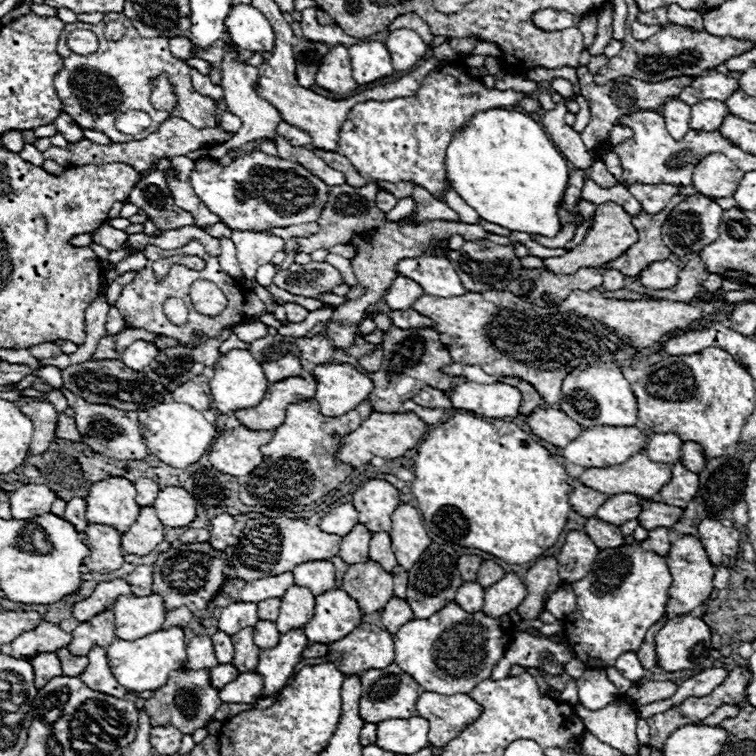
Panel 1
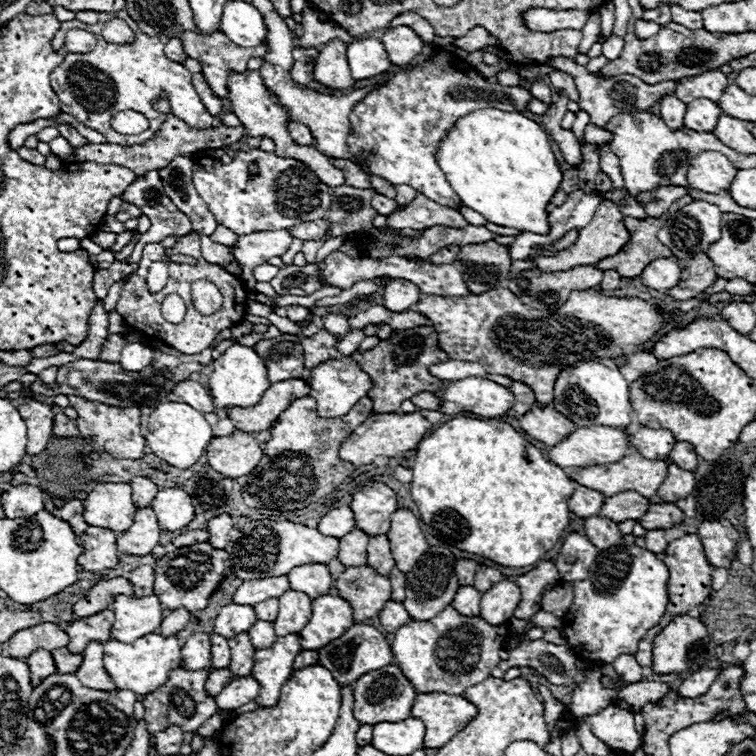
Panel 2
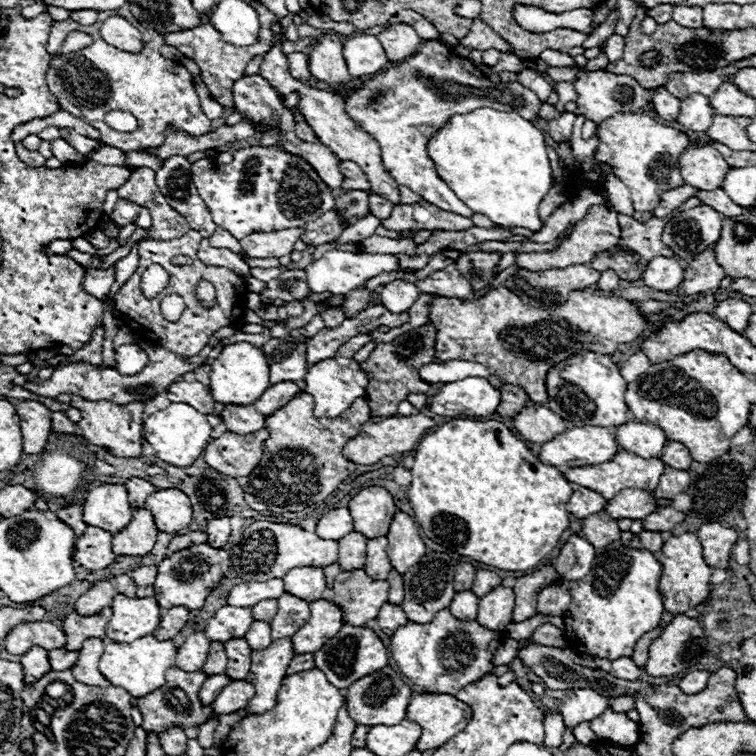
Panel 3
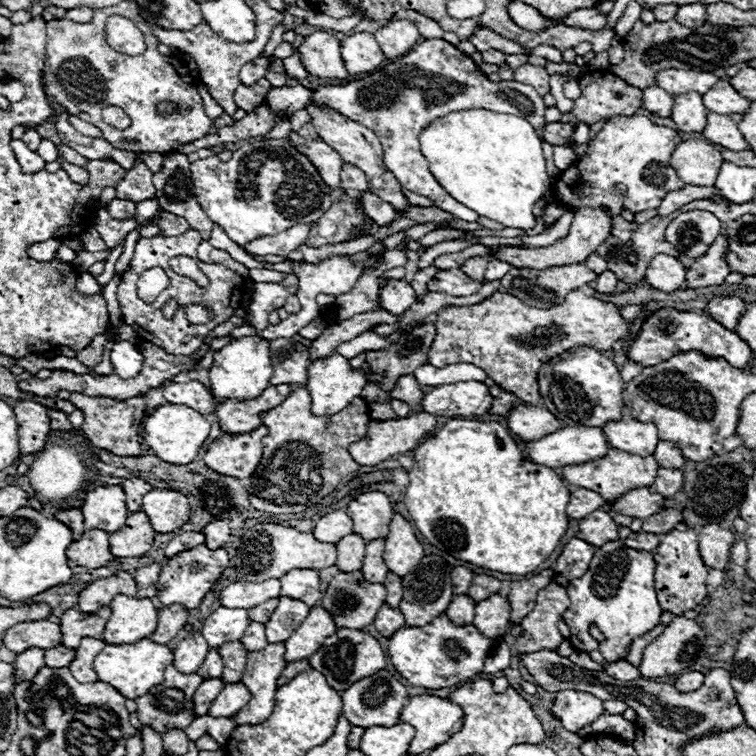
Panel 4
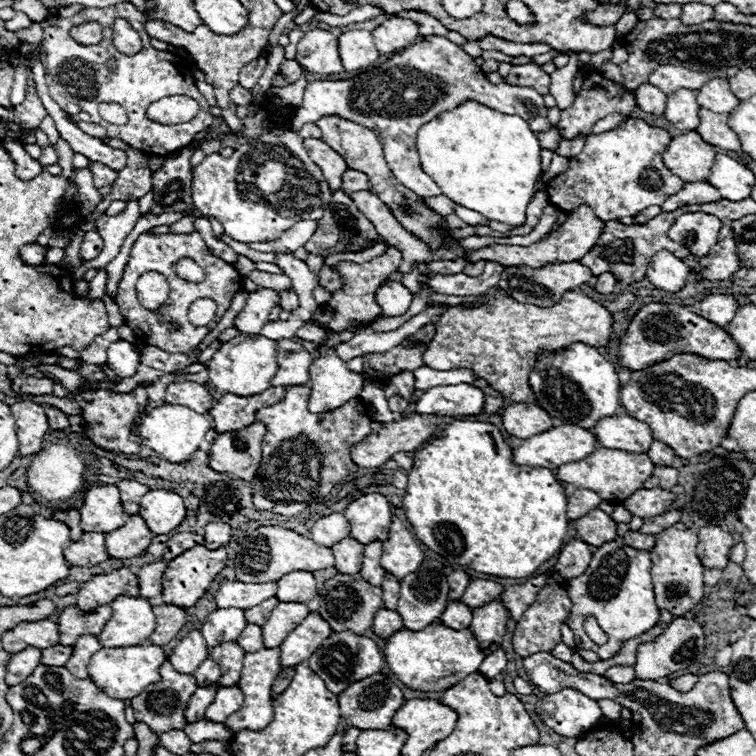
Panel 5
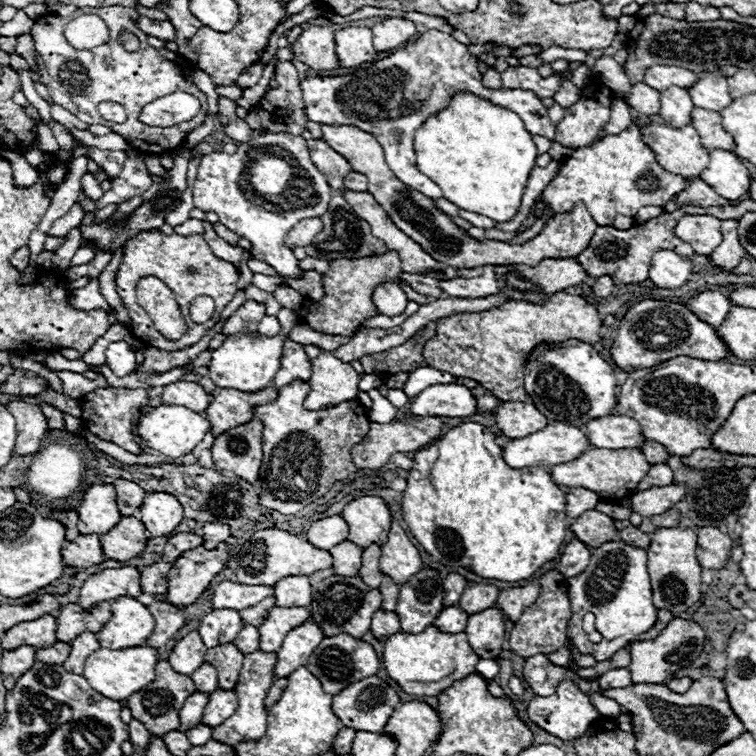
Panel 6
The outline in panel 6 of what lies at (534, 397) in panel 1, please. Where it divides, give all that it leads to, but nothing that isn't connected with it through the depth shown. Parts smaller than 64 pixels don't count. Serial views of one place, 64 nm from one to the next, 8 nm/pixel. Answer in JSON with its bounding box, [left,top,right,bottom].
[470,386,500,412]

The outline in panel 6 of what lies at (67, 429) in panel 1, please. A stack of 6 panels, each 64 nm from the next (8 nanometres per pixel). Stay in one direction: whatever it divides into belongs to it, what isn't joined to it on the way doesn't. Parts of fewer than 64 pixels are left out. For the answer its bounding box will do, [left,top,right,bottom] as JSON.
[40,404,64,430]

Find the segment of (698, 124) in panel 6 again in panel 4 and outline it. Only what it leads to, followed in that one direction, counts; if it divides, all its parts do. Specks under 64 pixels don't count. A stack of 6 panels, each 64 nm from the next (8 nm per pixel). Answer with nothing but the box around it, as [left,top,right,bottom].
[702,112,748,150]

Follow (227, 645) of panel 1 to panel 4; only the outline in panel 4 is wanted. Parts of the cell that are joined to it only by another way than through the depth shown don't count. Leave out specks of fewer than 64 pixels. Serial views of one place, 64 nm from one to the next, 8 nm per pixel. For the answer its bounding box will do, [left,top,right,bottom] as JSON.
[196,648,224,680]

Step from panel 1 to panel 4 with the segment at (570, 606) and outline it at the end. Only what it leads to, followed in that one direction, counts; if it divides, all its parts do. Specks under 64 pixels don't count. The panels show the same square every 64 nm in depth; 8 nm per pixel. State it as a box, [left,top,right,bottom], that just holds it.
[514,580,570,654]

